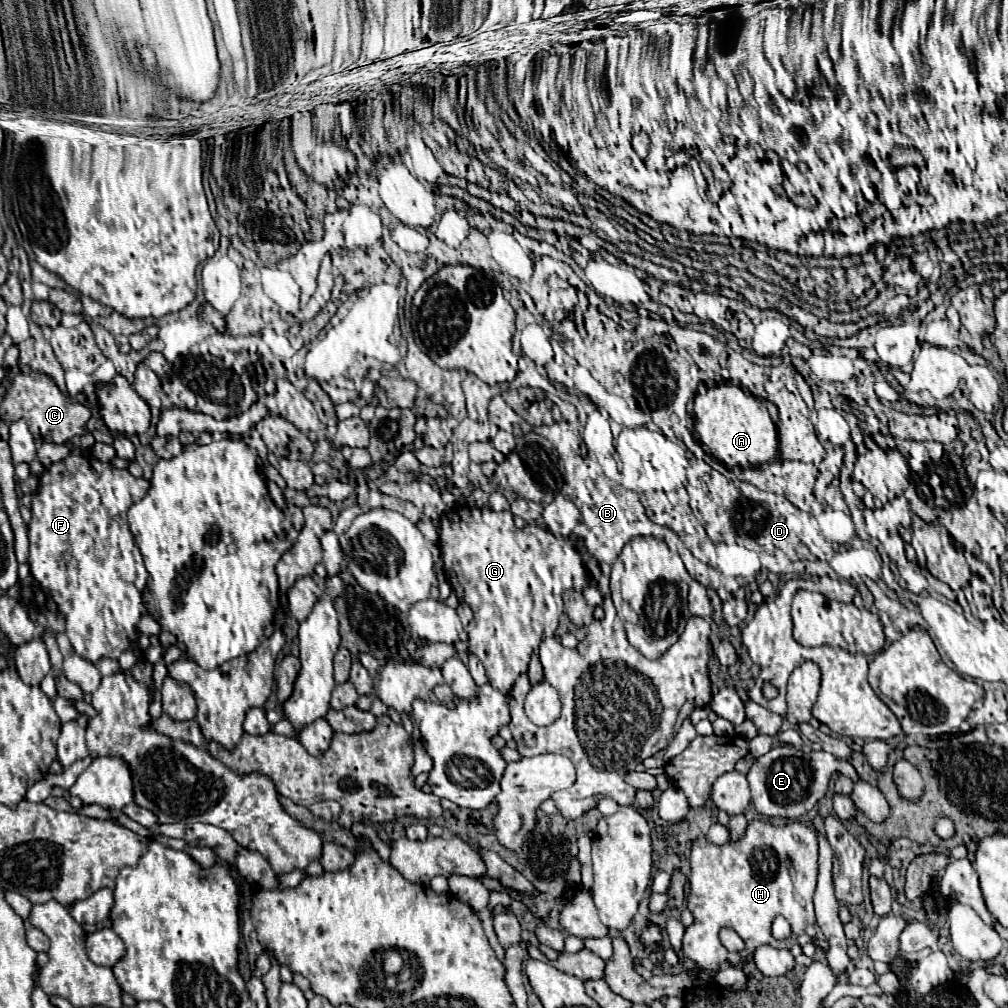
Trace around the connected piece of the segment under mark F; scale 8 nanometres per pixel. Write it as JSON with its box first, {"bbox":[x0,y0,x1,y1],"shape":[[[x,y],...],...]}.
{"bbox":[28,448,150,662],"shape":[[[77,448],[73,450],[65,459],[56,464],[52,464],[50,468],[44,470],[44,474],[40,476],[40,484],[38,484],[38,490],[32,494],[32,520],[28,524],[28,538],[30,538],[30,572],[32,576],[40,582],[40,586],[44,590],[48,590],[54,598],[54,602],[58,604],[60,612],[64,614],[66,618],[66,634],[76,650],[78,656],[90,660],[90,662],[96,662],[98,658],[112,658],[116,660],[126,648],[132,648],[134,646],[134,640],[138,640],[134,628],[136,628],[136,622],[140,620],[142,614],[146,614],[146,608],[142,606],[142,590],[148,582],[148,572],[144,568],[144,562],[142,562],[142,554],[134,542],[134,536],[132,532],[128,530],[128,520],[126,520],[126,512],[128,508],[142,500],[148,492],[150,484],[148,480],[144,478],[134,478],[128,470],[118,470],[114,466],[110,466],[108,462],[100,462],[96,458],[90,456],[90,451],[84,448]]]}

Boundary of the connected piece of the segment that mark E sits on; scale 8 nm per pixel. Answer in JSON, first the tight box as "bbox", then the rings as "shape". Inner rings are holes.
{"bbox":[748,744,838,818],"shape":[[[778,744],[768,754],[760,756],[748,772],[752,804],[766,818],[800,818],[826,794],[836,766],[838,758],[824,750],[802,752]]]}

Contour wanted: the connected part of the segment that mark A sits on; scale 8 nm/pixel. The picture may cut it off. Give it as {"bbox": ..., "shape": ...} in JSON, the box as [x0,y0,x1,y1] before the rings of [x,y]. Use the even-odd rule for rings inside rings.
{"bbox":[694,384,778,468],"shape":[[[720,384],[698,392],[694,398],[694,430],[700,444],[726,468],[762,464],[778,452],[778,432],[766,404],[734,384]]]}

